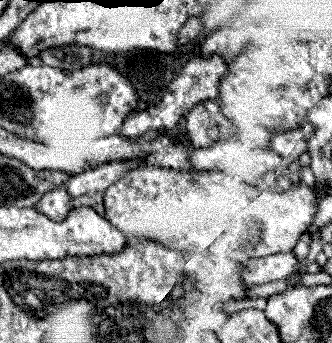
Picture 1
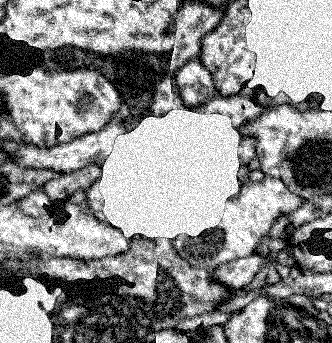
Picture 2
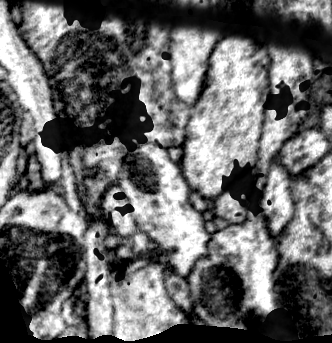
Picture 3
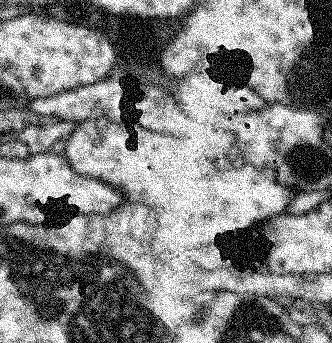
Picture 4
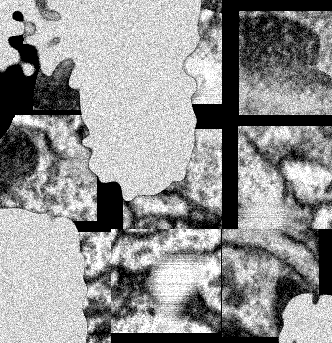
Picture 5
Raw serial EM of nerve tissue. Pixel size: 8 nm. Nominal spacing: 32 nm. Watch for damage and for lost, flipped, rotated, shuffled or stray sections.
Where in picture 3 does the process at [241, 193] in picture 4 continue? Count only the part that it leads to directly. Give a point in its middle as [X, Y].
[153, 186]

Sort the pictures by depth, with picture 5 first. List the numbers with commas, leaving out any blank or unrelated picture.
5, 1, 2, 3, 4

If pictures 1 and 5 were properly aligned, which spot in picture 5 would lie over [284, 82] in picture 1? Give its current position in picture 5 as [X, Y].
[53, 204]

